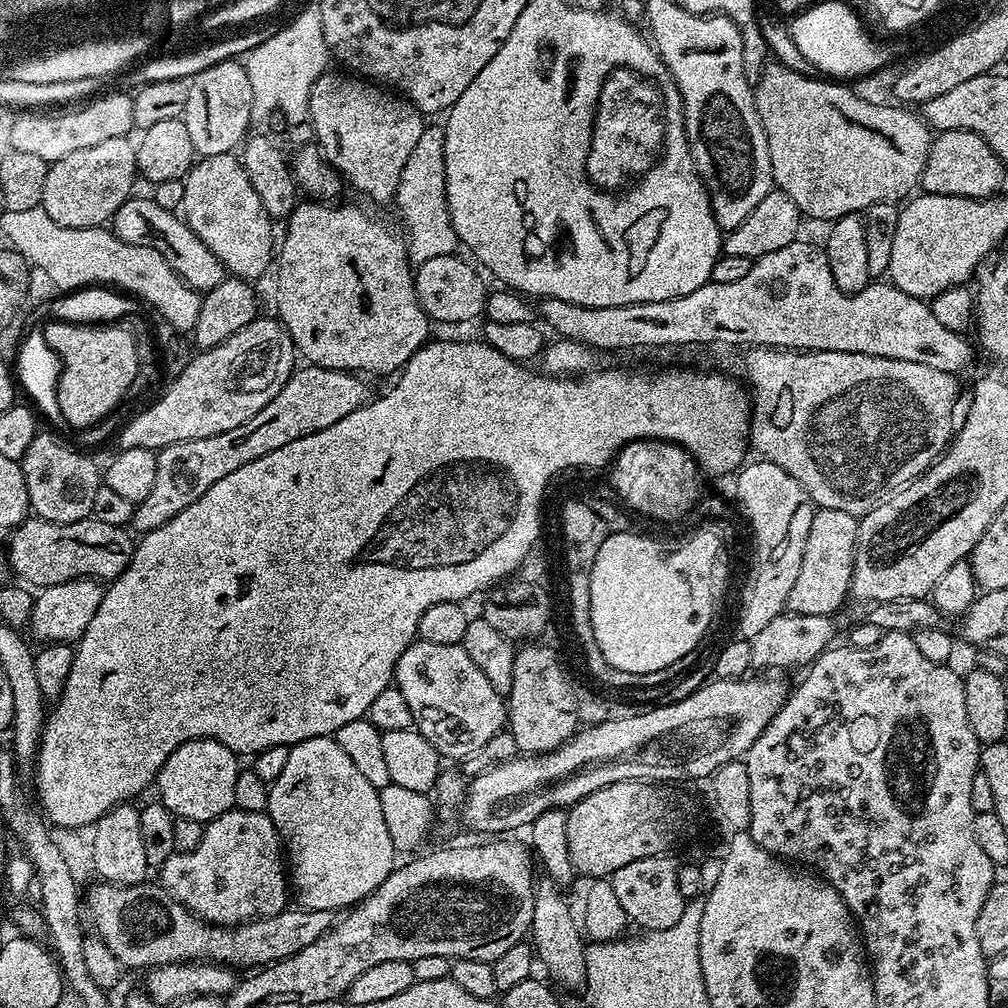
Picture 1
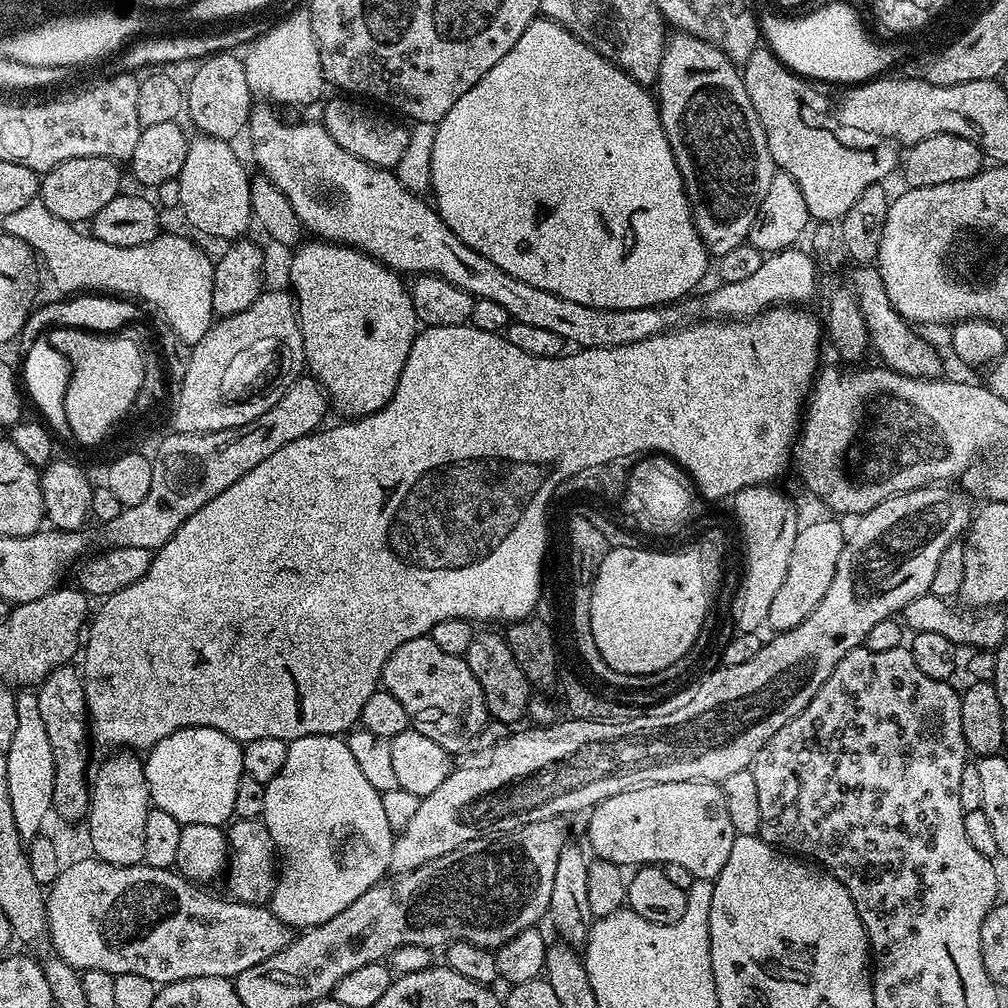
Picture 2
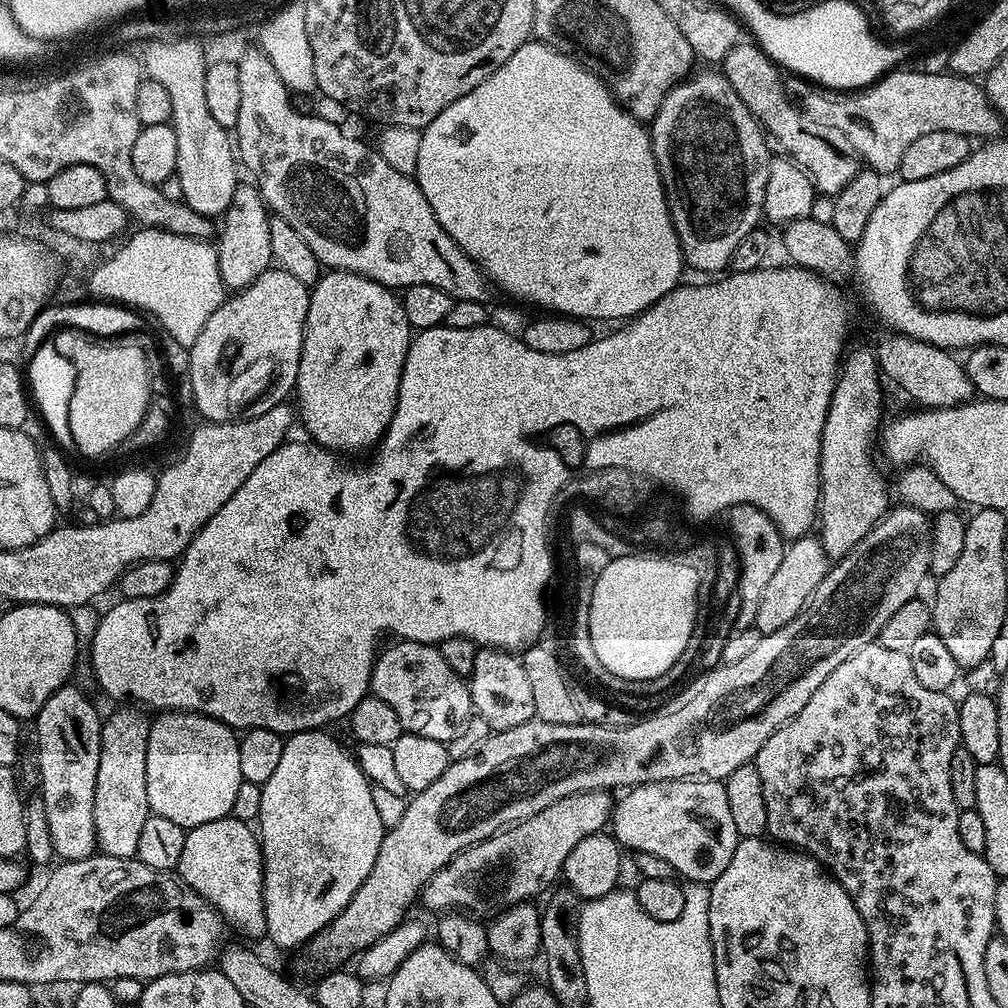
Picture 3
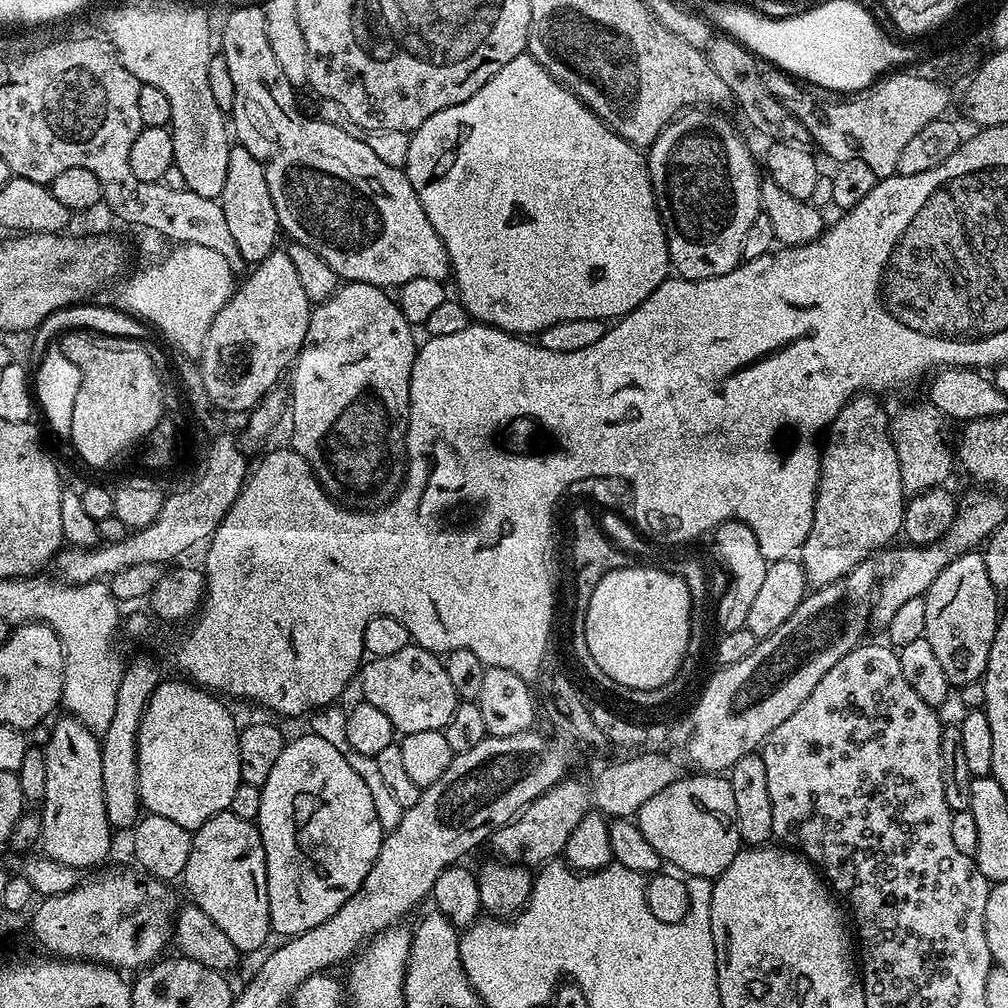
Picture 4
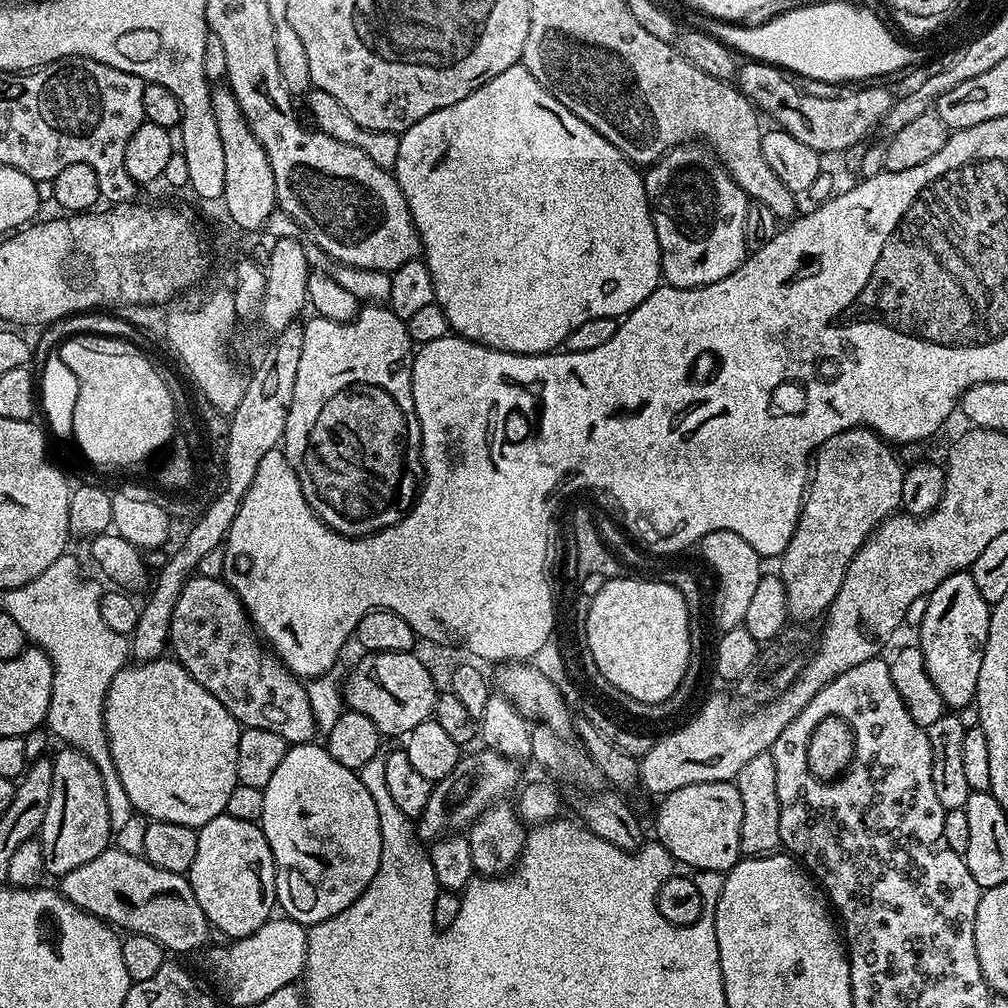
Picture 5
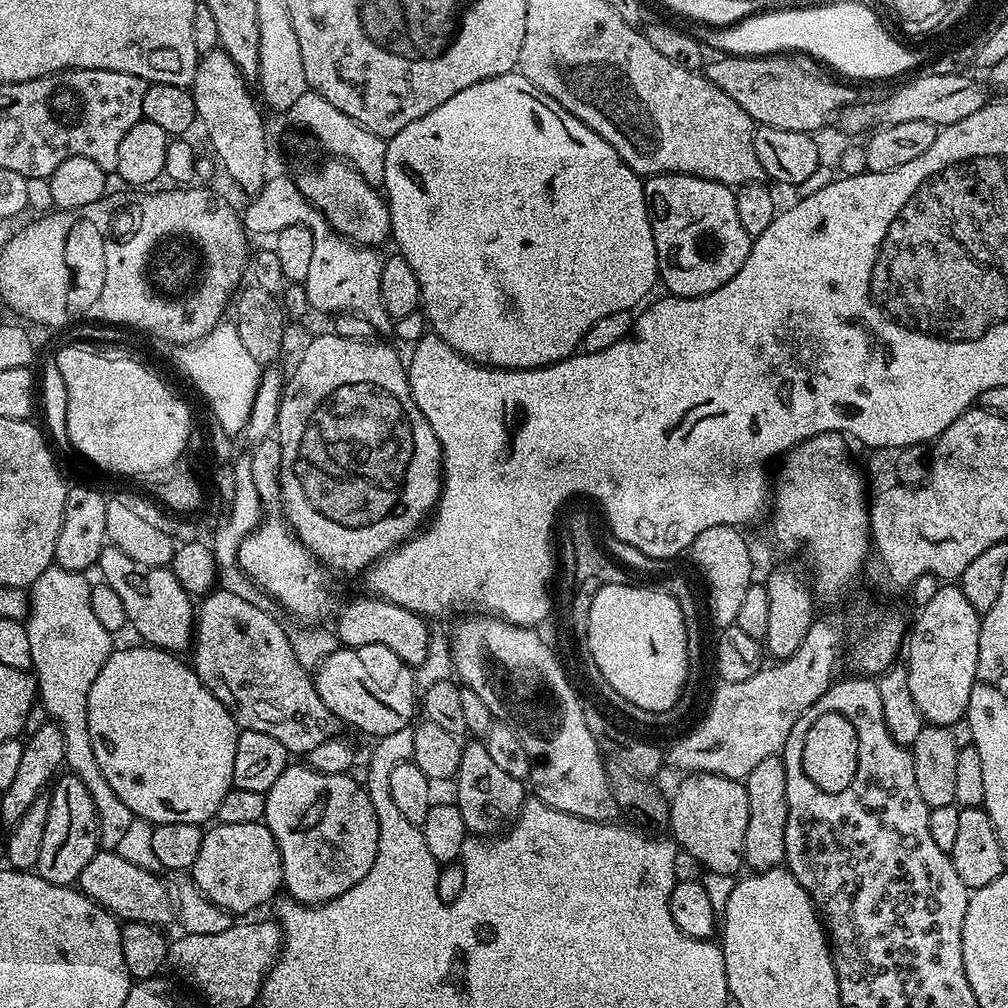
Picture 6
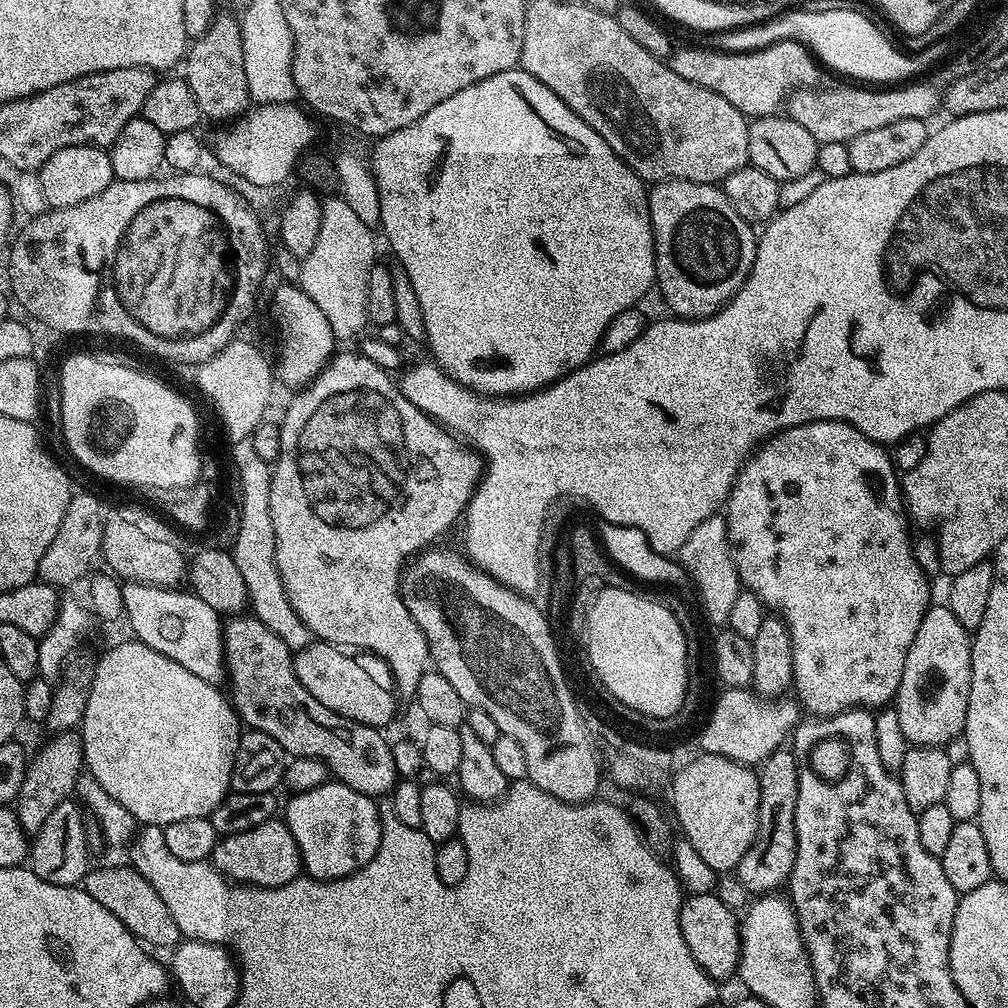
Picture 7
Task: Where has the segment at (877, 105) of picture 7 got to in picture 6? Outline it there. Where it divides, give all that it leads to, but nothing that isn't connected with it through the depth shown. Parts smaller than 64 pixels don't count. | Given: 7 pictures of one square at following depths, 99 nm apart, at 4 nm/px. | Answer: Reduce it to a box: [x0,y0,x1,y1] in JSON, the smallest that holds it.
[838,72,990,138]

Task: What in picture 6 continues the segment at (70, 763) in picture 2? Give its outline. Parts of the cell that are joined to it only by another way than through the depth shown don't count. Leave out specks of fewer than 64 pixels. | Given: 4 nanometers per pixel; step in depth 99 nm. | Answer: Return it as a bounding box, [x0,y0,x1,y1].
[34,774,99,885]

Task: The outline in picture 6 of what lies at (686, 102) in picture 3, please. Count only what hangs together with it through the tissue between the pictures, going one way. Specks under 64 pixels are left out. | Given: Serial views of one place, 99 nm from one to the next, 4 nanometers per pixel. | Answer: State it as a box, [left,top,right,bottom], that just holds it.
[644,172,750,296]

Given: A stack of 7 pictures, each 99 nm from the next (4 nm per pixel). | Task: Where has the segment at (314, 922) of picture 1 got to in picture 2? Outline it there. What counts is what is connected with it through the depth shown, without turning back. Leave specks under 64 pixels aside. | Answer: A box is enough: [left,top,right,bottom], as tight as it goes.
[46,858,294,986]

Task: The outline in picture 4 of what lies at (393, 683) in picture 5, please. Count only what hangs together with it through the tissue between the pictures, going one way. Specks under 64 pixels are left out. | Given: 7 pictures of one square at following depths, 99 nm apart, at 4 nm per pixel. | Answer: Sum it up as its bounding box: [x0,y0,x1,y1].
[359,642,458,734]

